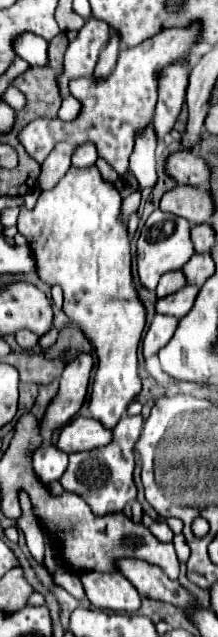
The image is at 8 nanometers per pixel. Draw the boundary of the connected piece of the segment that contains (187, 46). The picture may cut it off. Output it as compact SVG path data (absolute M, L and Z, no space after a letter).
M191 22L183 28L167 28L155 34L155 38L149 38L143 44L121 52L117 58L117 66L109 74L109 78L101 82L97 82L95 78L71 80L69 90L83 104L81 114L71 122L63 122L59 118L37 118L19 132L19 142L23 144L27 154L39 164L59 142L71 142L73 146L91 142L95 144L99 158L109 162L119 174L119 178L125 178L129 174L129 156L133 152L135 138L153 122L159 72L169 64L187 64L191 58L191 50L199 42L199 38L201 22Z

